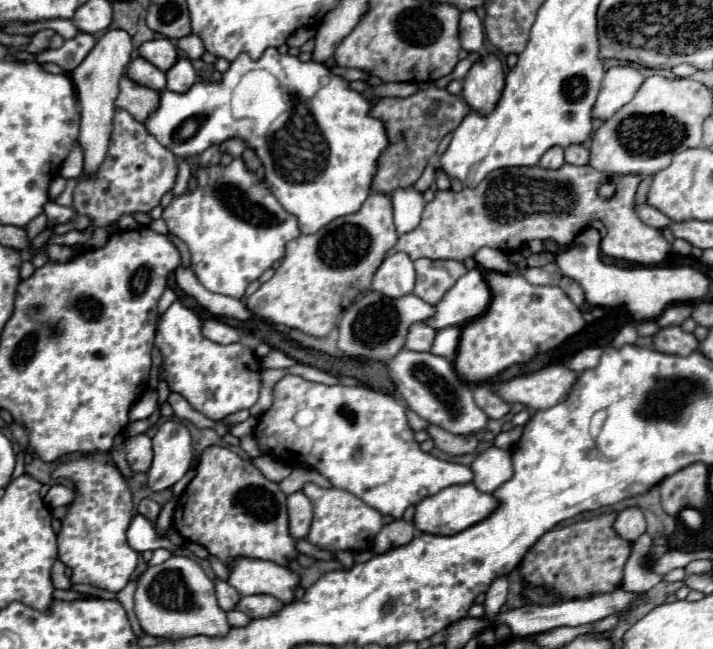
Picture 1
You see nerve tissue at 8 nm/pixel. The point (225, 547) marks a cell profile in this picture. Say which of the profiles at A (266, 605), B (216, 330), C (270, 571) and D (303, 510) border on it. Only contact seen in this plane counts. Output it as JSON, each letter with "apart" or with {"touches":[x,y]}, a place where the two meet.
{"A":"apart","B":"apart","C":{"touches":[258,558]},"D":{"touches":[288,520]}}

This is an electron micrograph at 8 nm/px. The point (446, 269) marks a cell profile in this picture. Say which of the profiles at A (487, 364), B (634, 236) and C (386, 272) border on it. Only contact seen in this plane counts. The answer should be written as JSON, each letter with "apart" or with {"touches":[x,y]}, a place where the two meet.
{"A":"apart","B":{"touches":[438,259]},"C":{"touches":[414,277]}}

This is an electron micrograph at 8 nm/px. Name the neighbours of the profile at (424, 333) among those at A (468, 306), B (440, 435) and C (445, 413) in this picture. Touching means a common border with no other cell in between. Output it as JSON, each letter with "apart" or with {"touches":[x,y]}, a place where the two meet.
{"A":{"touches":[430,326]},"B":"apart","C":{"touches":[416,350]}}

